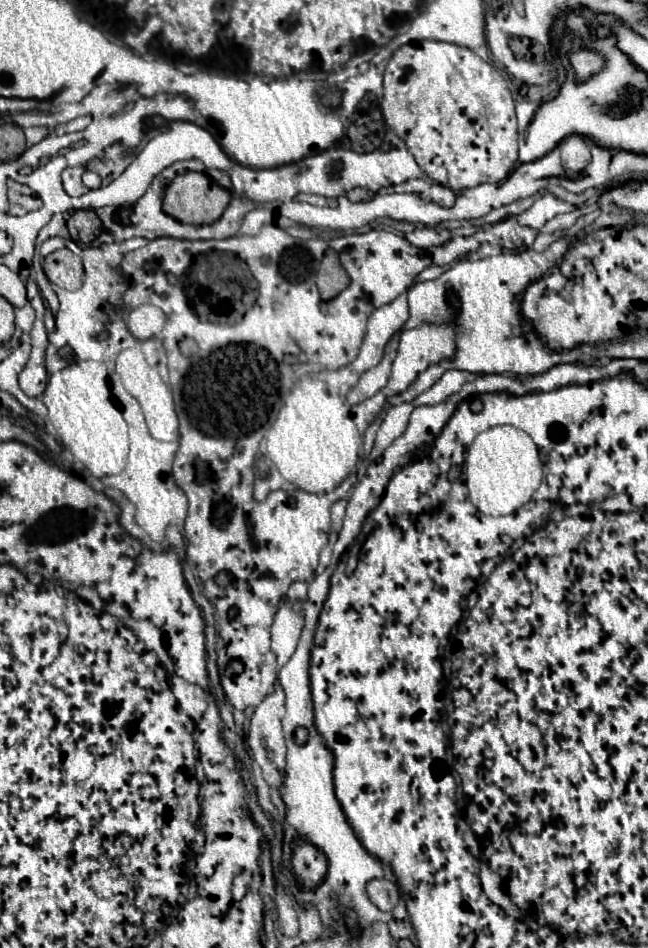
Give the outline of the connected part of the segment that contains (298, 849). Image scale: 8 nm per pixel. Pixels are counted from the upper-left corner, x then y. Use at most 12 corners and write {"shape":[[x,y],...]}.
{"shape":[[294,838],[290,864],[298,884],[312,890],[328,872],[324,852]]}

